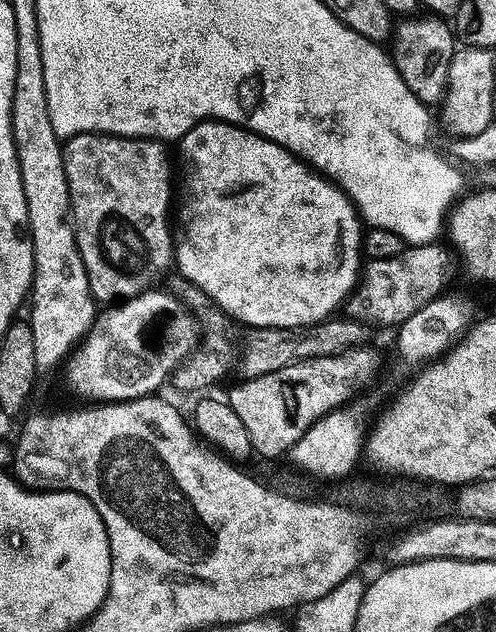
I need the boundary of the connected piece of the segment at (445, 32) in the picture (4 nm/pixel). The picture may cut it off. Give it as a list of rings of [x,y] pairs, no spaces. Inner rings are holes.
[[[441,17],[403,18],[395,26],[392,36],[394,68],[400,73],[404,85],[412,89],[424,106],[434,109],[446,97],[450,87],[450,66],[456,50],[456,35],[451,24]]]

